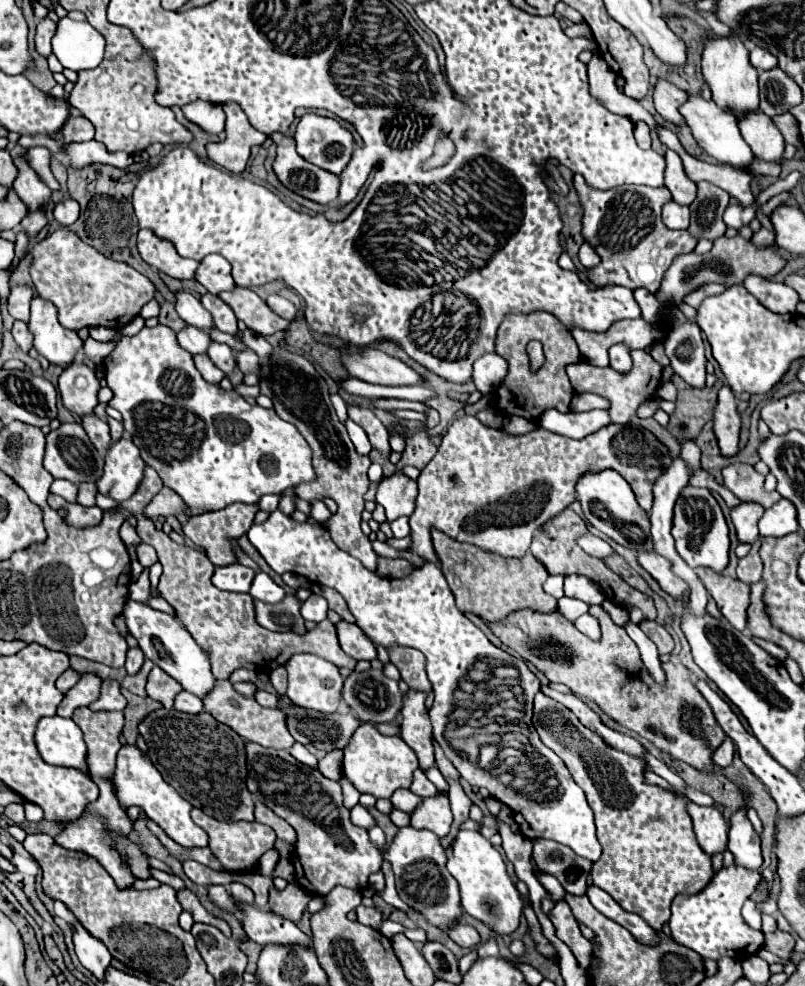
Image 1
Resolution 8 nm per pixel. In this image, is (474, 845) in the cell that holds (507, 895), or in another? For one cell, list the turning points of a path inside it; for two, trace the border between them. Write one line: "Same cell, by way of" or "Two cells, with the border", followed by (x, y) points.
Same cell, by way of (484, 876)

